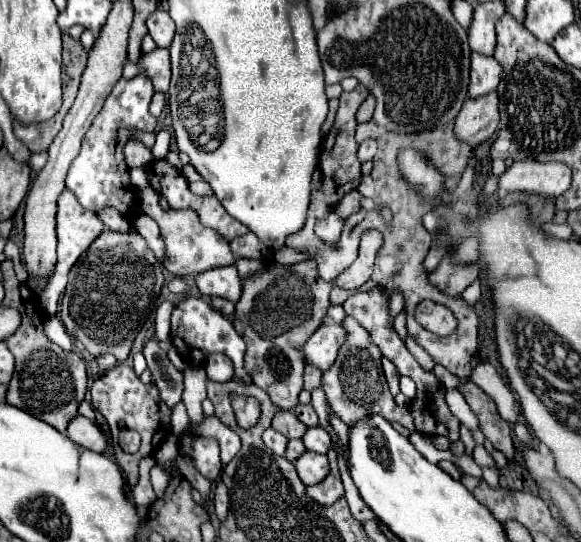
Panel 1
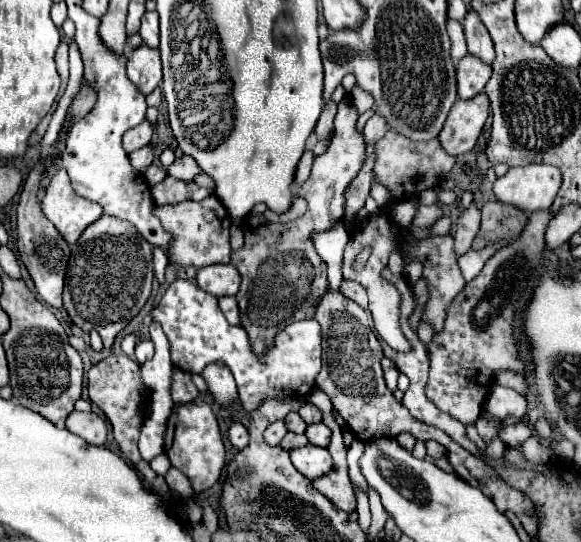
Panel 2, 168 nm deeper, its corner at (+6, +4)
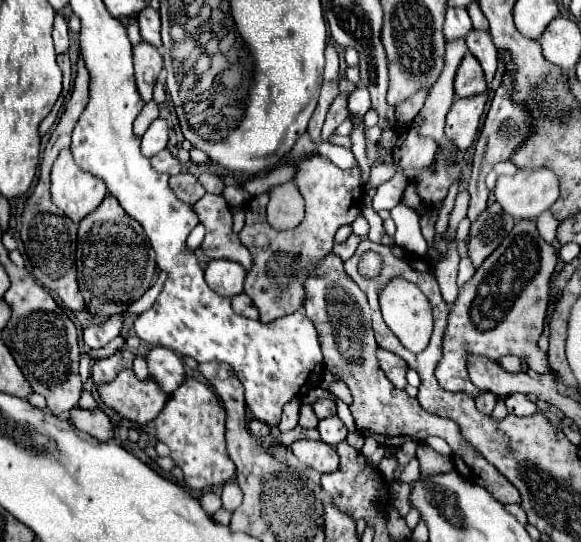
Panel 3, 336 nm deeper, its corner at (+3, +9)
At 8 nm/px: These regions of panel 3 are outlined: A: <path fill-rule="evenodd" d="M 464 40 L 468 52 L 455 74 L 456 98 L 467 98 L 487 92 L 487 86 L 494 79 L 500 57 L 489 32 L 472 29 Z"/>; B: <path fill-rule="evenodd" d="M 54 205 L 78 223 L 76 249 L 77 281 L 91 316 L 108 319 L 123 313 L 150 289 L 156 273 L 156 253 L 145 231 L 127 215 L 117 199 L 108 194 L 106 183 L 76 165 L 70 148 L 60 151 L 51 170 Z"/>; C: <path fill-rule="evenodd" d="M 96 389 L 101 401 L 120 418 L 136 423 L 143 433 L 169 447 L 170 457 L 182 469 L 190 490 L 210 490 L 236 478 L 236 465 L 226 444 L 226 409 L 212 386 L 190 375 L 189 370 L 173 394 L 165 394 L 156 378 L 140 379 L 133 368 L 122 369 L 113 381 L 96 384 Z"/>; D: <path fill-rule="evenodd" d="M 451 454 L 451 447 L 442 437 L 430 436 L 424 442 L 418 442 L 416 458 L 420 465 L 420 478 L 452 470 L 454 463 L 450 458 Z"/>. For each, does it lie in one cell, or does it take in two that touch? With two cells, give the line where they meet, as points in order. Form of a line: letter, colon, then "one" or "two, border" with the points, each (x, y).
A: two, border (468, 52), (473, 55), (480, 65), (484, 79), (488, 83)
B: two, border (107, 193), (98, 205), (78, 224)
C: two, border (169, 394), (162, 409), (152, 419), (138, 426)
D: two, border (424, 442), (440, 454), (449, 456)

